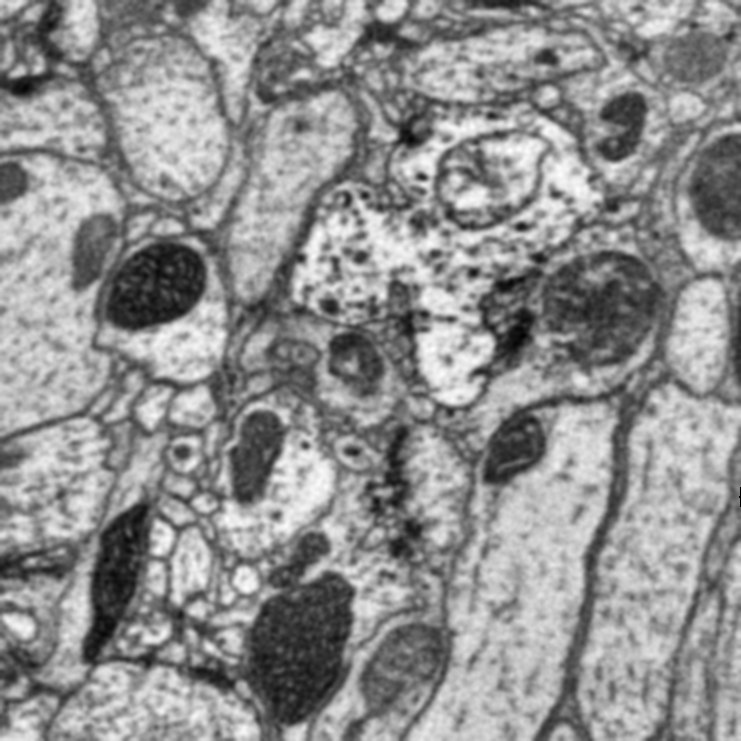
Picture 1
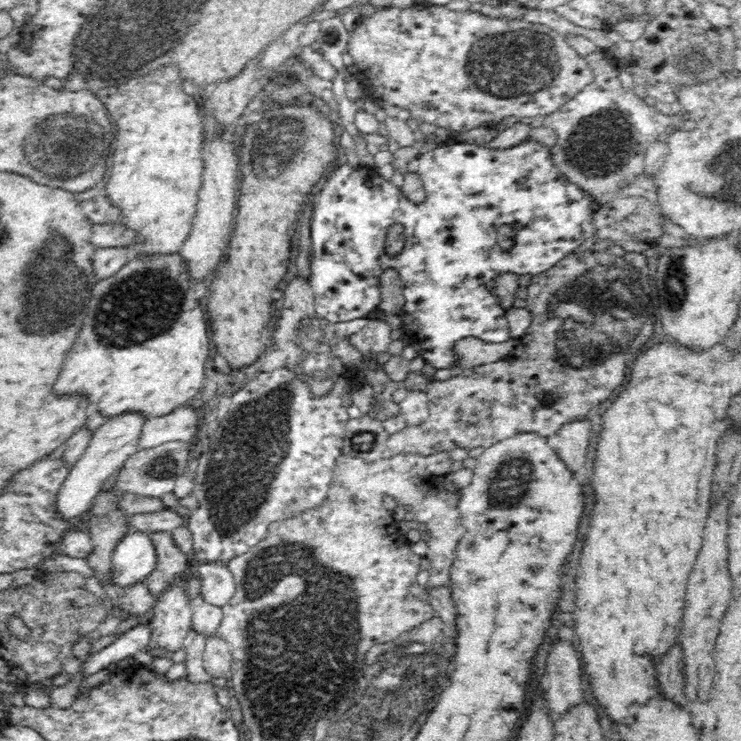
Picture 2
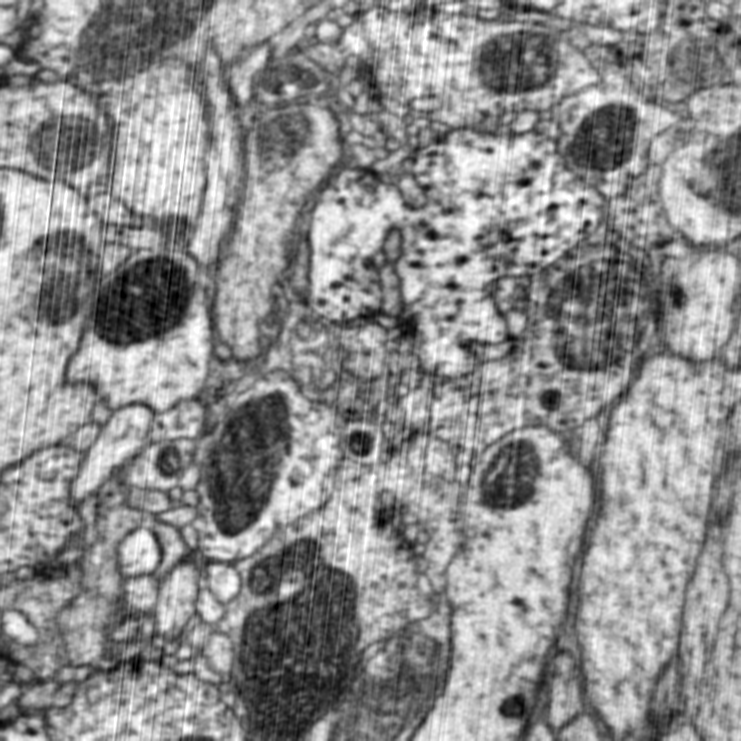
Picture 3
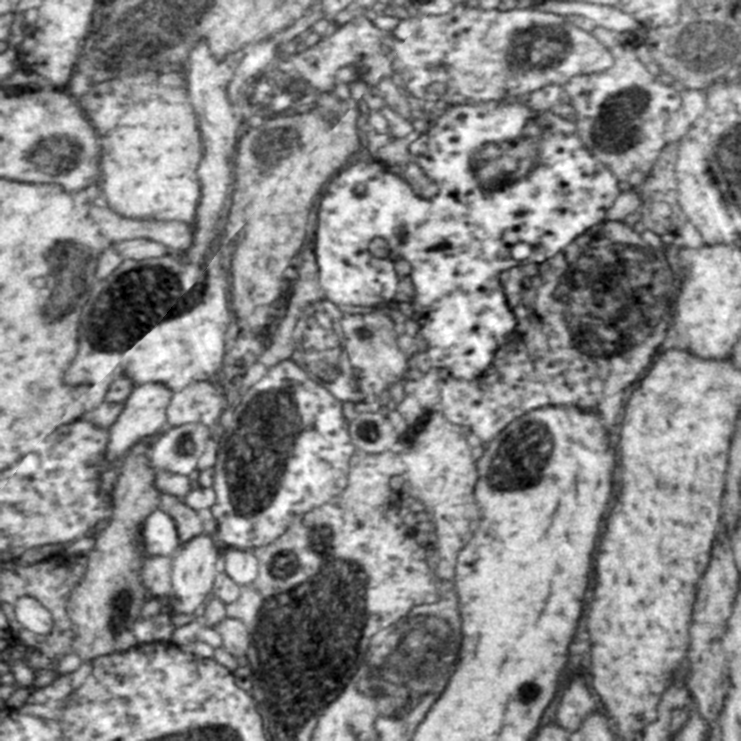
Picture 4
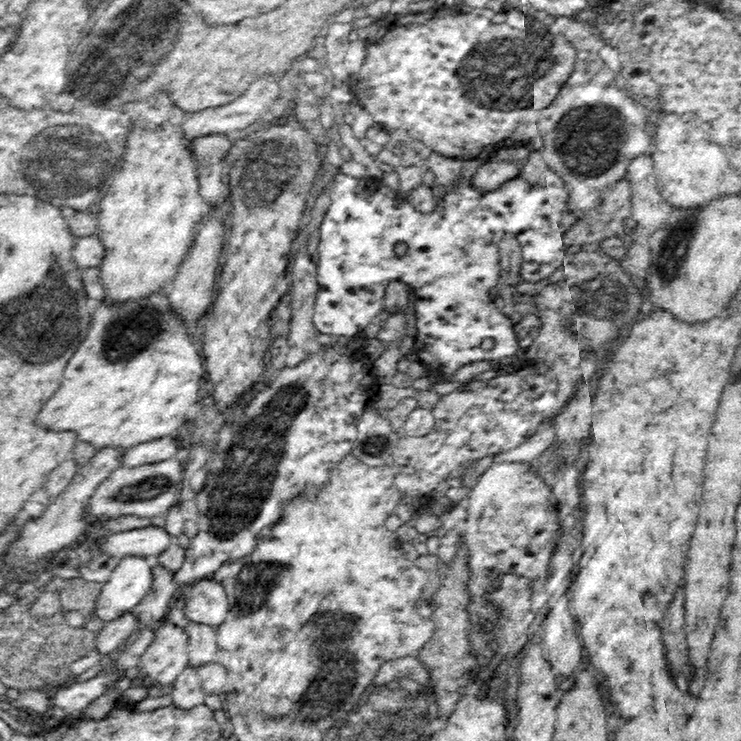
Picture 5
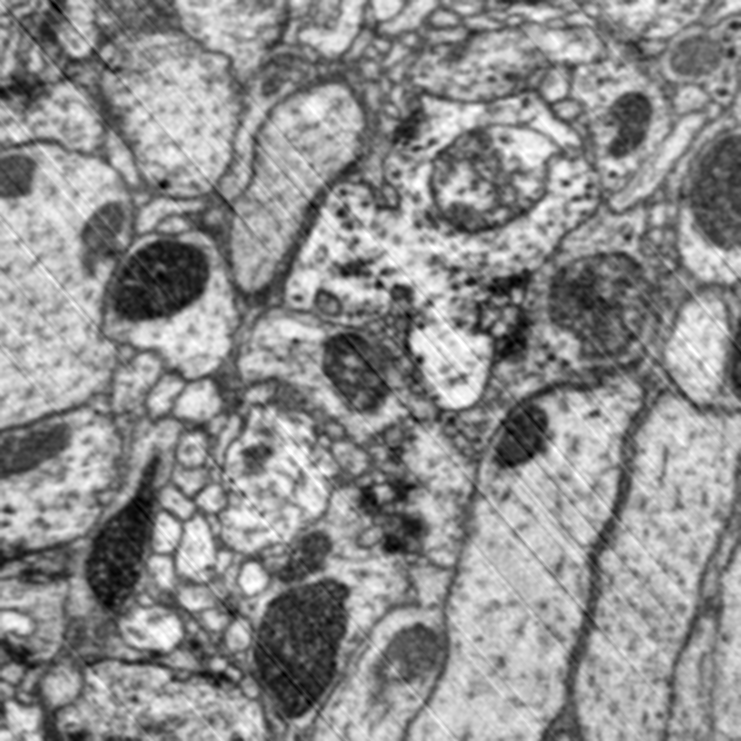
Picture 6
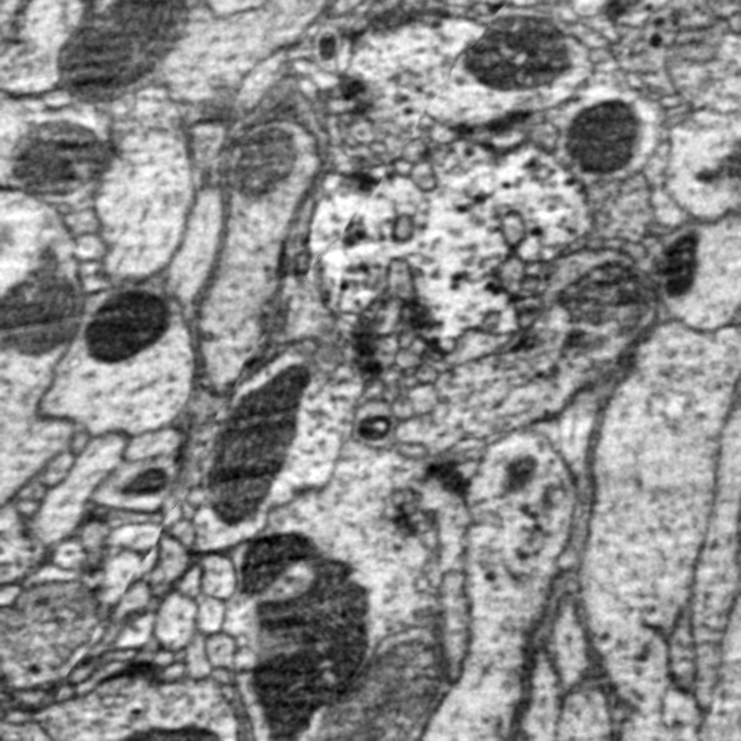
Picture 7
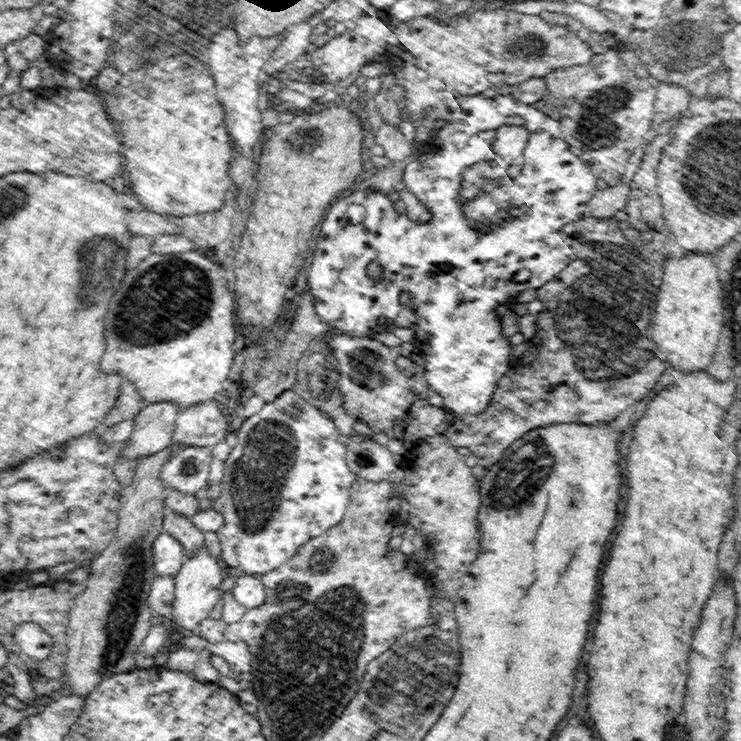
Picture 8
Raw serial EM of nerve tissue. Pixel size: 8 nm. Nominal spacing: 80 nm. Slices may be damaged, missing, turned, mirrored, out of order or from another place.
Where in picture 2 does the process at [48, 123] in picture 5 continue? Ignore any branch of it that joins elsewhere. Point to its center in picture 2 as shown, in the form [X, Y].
[62, 139]

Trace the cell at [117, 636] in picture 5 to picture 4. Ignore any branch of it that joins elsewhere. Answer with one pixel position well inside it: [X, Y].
[157, 574]

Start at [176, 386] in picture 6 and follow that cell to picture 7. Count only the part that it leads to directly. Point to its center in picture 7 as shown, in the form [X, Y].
[61, 511]

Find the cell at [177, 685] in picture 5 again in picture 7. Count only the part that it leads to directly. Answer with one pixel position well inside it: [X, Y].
[197, 666]

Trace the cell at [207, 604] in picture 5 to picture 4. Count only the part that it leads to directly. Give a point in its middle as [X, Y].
[241, 564]

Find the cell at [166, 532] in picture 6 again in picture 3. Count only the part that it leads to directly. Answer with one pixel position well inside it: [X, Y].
[140, 554]

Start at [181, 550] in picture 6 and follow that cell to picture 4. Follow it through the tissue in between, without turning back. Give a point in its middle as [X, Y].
[194, 573]

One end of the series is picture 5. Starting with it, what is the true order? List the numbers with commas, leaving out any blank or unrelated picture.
5, 7, 2, 3, 4, 8, 1, 6

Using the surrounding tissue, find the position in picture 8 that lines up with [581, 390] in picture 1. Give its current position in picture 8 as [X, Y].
[592, 402]

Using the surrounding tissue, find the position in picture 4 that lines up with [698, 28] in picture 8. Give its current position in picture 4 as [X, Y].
[721, 27]

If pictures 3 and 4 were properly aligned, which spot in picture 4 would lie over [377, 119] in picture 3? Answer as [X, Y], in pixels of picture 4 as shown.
[389, 106]

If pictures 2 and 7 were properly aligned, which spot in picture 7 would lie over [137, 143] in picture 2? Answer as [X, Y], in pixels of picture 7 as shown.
[130, 153]

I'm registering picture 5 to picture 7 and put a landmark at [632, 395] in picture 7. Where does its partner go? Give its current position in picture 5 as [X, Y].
[622, 393]

